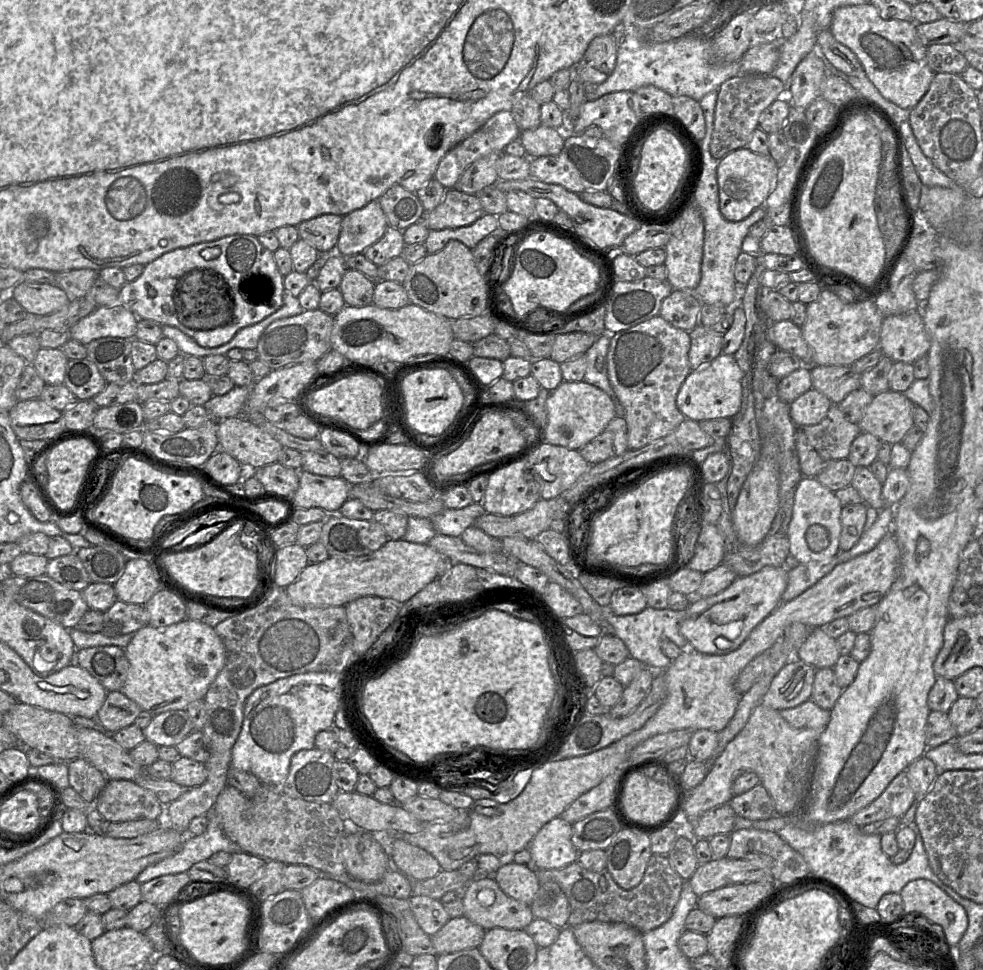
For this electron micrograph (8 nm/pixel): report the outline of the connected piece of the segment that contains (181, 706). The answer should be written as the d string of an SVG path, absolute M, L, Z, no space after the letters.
M190 619L163 627L146 625L134 633L124 651L129 662L129 670L121 691L152 716L169 710L186 710L190 702L204 699L209 686L223 668L226 660L224 644L215 629L205 623Z

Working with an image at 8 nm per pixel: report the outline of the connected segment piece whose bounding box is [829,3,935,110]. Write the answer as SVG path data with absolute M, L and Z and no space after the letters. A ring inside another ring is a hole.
M867 3L837 8L829 30L857 56L868 79L888 101L911 110L928 91L935 73L927 63L927 47L921 43L913 21L884 20L878 10Z

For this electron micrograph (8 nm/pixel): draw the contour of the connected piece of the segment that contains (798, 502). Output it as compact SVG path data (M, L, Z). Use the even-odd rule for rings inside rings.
M803 477L795 489L792 518L788 527L789 549L791 561L799 564L818 563L836 556L840 550L840 535L842 531L842 504L835 492L823 486L815 477ZM819 523L829 533L829 545L821 550L811 549L806 541L808 528Z

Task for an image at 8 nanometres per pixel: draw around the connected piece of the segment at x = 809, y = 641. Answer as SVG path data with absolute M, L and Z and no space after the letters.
M812 628L793 658L798 658L817 670L833 668L839 657L836 639L830 637L822 628Z

